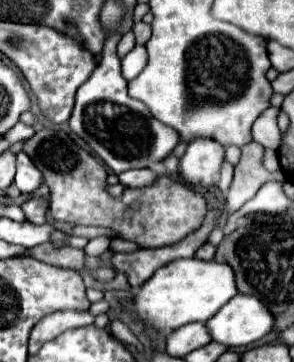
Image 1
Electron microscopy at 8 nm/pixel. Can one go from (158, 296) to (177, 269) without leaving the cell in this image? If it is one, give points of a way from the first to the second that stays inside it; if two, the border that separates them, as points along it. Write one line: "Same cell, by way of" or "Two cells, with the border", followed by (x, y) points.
Same cell, by way of (168, 292)

